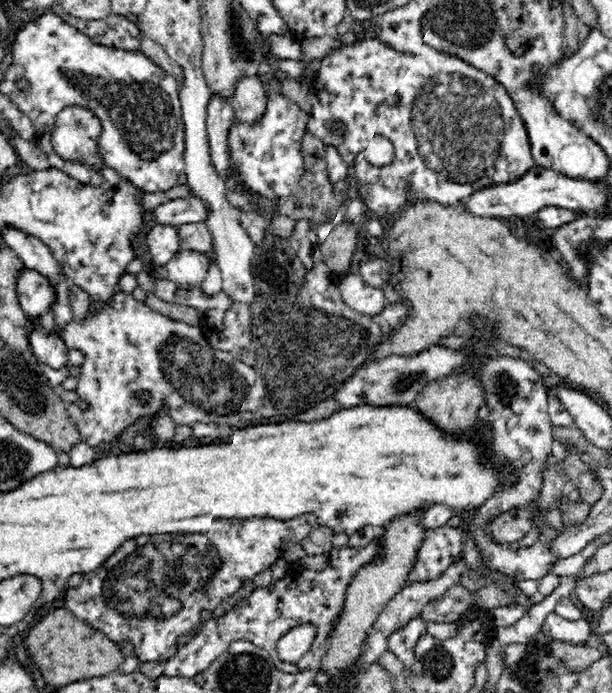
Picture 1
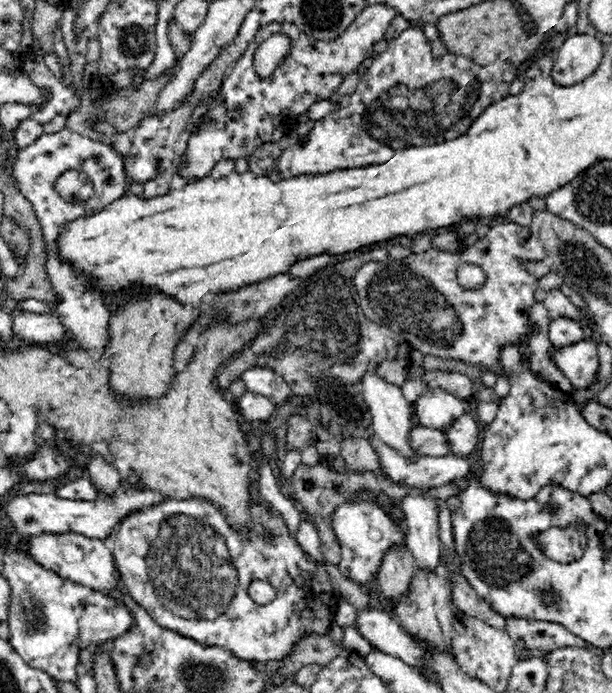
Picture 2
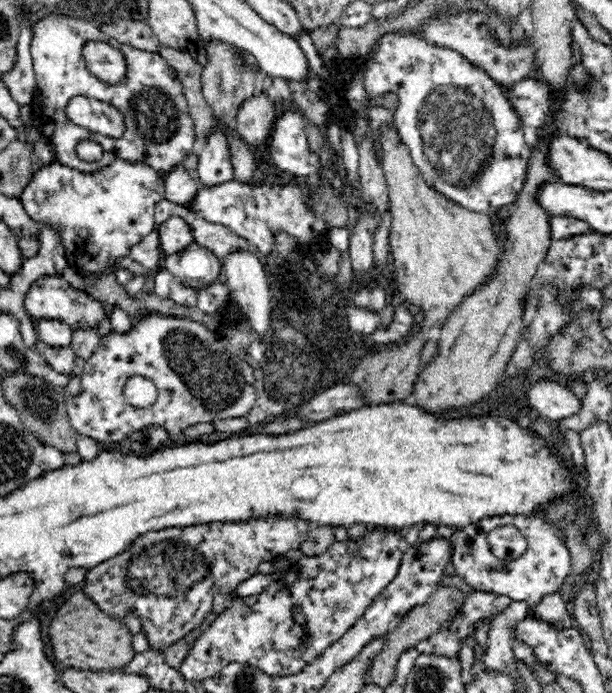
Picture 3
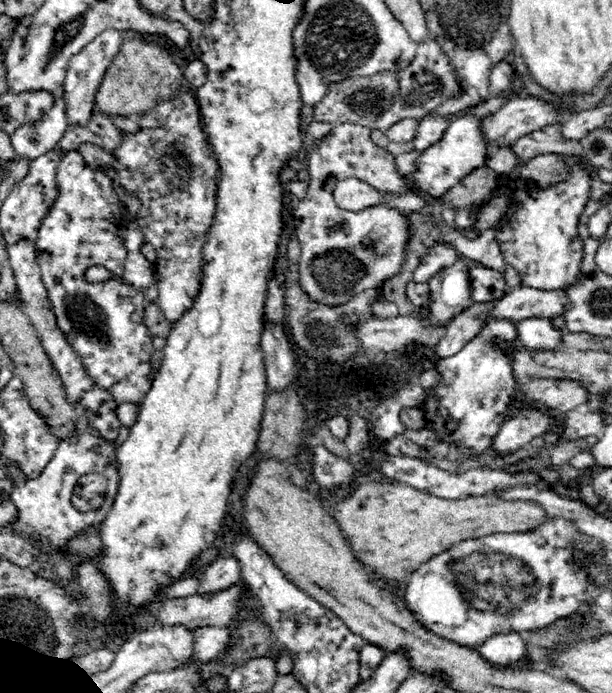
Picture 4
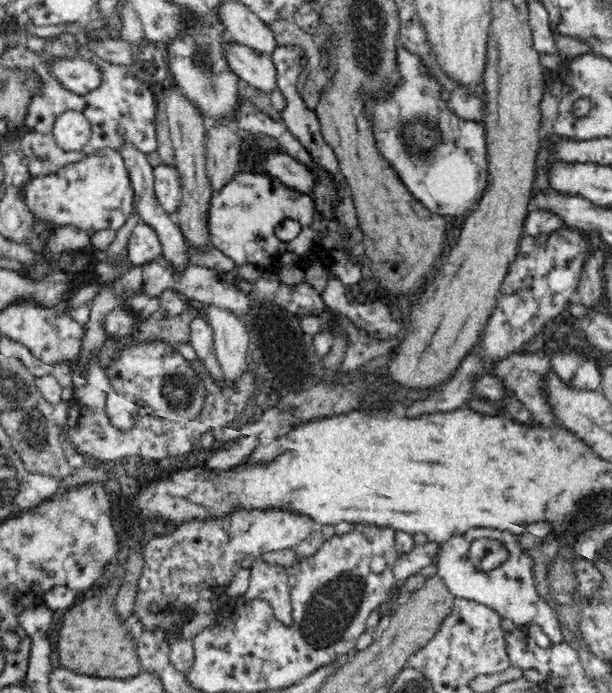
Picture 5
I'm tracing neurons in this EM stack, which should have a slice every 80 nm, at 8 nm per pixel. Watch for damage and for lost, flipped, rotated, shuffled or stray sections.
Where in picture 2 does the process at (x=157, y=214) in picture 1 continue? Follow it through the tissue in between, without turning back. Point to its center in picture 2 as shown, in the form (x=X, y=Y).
(x=425, y=472)

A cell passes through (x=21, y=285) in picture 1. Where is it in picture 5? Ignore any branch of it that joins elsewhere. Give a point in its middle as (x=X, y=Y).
(x=54, y=338)

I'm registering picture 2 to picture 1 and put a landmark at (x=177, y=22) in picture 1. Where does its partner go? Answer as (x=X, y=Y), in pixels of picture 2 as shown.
(x=479, y=654)

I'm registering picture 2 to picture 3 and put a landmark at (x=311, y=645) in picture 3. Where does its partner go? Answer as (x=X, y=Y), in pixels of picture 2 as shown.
(x=257, y=57)

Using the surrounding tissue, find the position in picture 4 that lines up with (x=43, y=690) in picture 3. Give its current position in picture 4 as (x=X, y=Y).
(x=100, y=9)

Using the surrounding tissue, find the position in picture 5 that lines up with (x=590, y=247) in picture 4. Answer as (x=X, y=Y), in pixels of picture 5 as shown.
(x=71, y=159)

